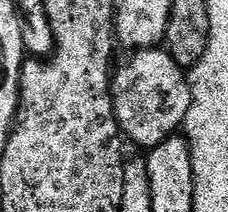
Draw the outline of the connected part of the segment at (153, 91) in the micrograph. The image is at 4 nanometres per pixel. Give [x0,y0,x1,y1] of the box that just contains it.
[111,47,191,149]

